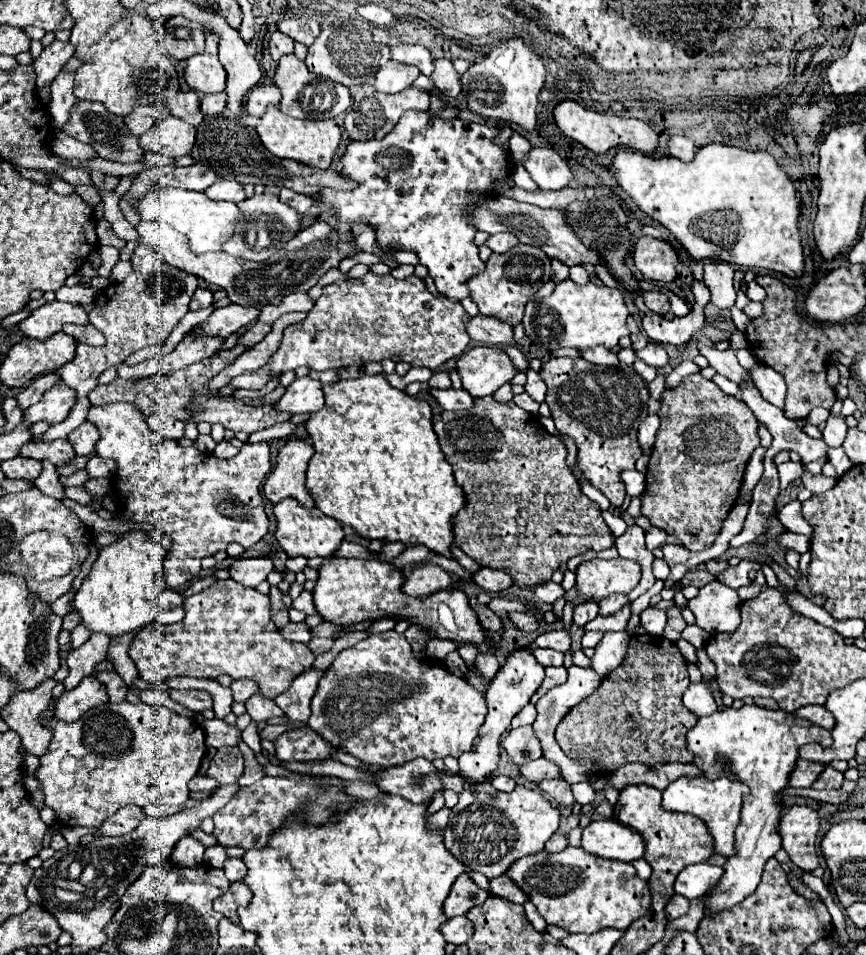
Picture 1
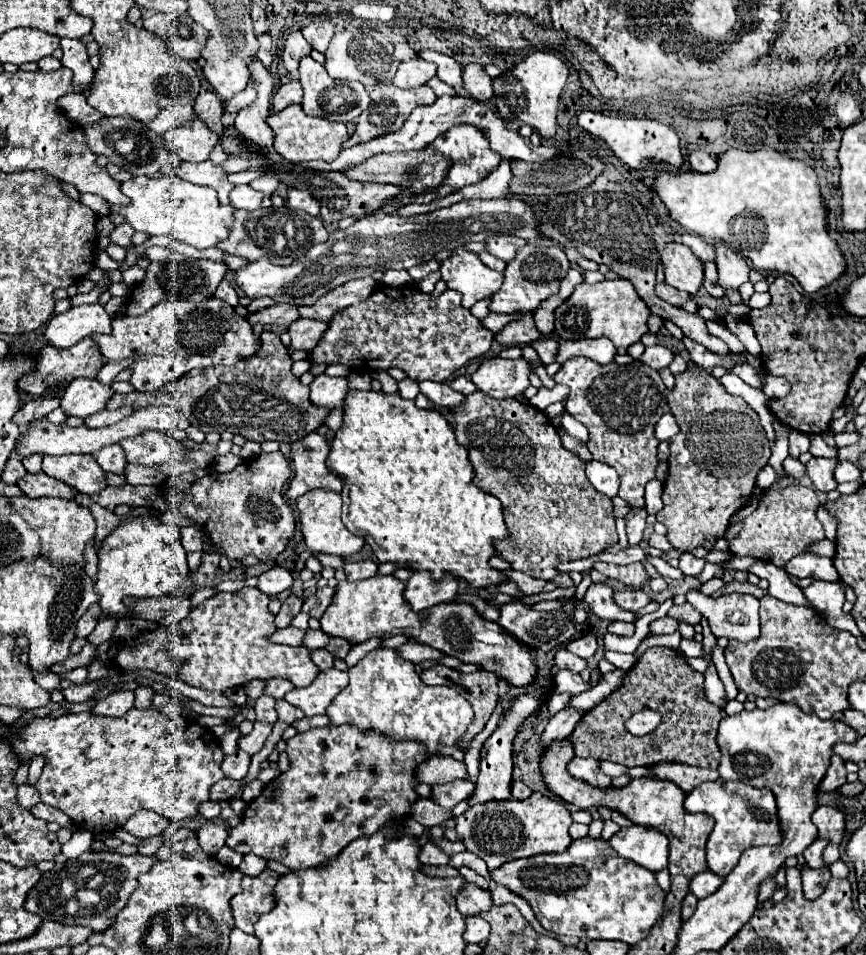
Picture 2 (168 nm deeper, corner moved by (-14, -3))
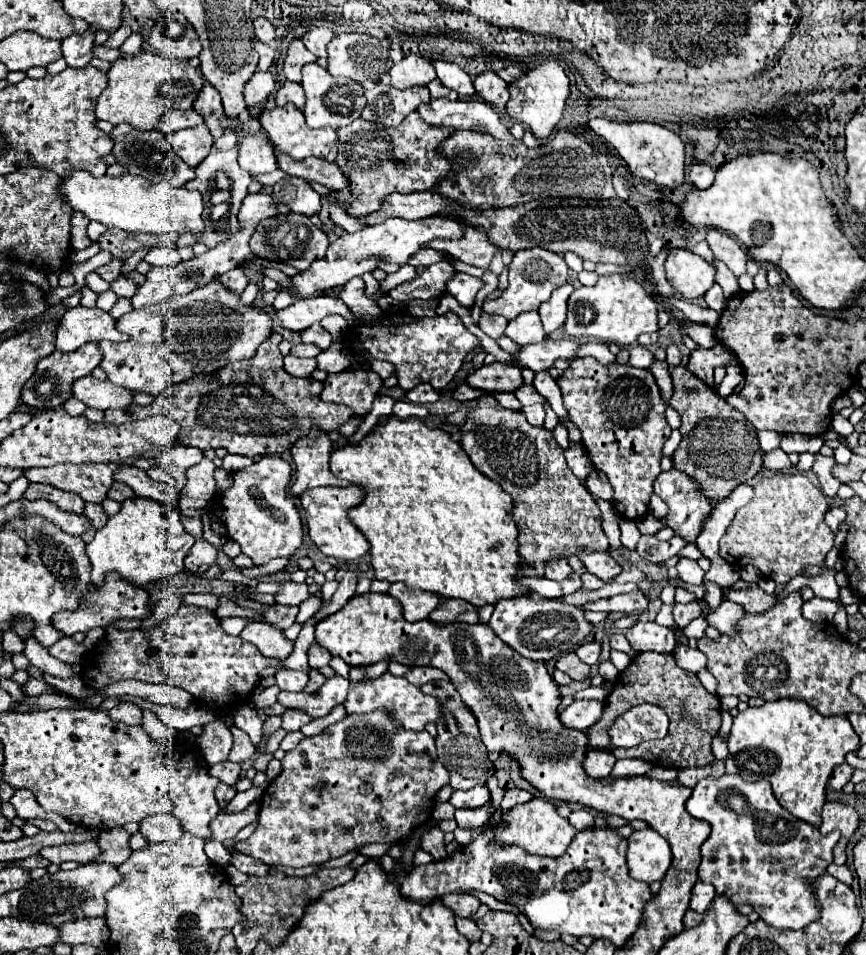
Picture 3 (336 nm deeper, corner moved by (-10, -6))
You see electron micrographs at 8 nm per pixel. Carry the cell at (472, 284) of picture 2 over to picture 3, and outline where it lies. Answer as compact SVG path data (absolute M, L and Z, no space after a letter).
M456 273L454 279L448 281L448 293L454 295L460 301L460 305L468 309L474 305L474 299L480 287L482 287L482 281L476 277L470 277L468 273Z

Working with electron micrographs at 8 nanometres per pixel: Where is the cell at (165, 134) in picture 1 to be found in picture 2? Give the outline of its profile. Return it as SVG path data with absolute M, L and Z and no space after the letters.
M192 120L186 126L178 126L164 136L166 148L184 162L204 162L218 142L218 134L208 130L202 120Z

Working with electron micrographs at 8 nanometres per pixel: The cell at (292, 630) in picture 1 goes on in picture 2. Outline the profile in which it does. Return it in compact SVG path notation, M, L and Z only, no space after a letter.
M288 626L288 628L276 630L274 636L270 636L270 640L272 642L278 642L278 644L288 644L288 646L300 646L302 640L304 640L304 636L306 636L306 630Z

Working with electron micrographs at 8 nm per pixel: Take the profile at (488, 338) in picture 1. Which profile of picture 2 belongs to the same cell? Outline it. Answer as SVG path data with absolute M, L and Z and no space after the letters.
M524 316L520 320L508 322L500 332L494 334L494 340L502 346L524 346L524 344L532 344L540 338L542 334L536 330L534 326L534 318L532 316Z

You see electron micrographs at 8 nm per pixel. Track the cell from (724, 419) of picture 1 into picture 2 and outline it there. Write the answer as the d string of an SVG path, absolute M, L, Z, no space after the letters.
M688 368L676 376L676 386L668 396L668 406L680 426L680 432L668 440L670 458L662 492L664 508L656 514L656 520L668 528L666 538L674 548L692 552L694 548L704 546L706 536L722 536L730 524L730 518L752 500L756 474L768 464L770 446L758 414L742 398L728 394L720 380L716 380L704 368Z

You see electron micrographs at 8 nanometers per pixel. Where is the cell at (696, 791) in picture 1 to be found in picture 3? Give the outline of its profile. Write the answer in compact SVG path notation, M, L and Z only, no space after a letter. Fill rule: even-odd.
M722 775L722 777L718 777L718 779L712 779L712 777L702 779L702 781L698 781L698 785L694 787L692 797L688 799L686 807L688 807L688 813L690 813L692 817L702 819L702 821L708 821L710 827L712 827L710 837L708 837L708 839L704 841L704 845L702 845L702 863L700 863L700 869L698 869L698 875L700 875L700 879L702 879L704 883L712 883L712 885L716 887L716 893L728 897L734 905L744 905L744 903L752 905L754 911L760 915L760 919L764 919L770 927L776 927L776 929L792 929L792 931L798 931L798 929L804 929L806 925L810 925L812 921L818 921L818 917L820 917L820 905L818 905L818 901L816 901L816 893L814 893L814 887L812 887L812 885L814 885L814 881L816 881L818 877L826 875L826 867L834 861L832 849L834 849L834 845L836 845L838 839L840 839L840 833L838 833L838 831L832 831L832 833L828 833L828 835L822 835L816 827L810 827L806 821L798 821L792 813L788 813L788 811L776 801L776 797L774 797L774 793L772 793L772 787L770 787L770 783L768 783L766 779L760 779L760 781L754 781L754 783L742 779L740 775ZM734 811L760 811L760 827L754 825L752 819L740 817L740 815L736 815Z

